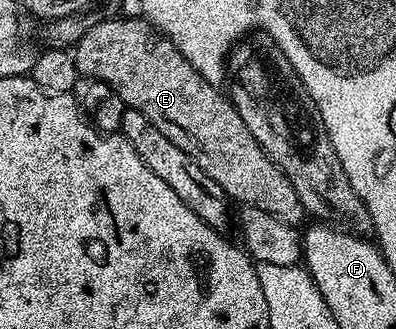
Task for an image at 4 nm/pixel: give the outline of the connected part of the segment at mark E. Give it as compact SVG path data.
M107 18L86 30L74 49L80 74L106 82L125 106L146 114L178 150L186 150L214 178L216 188L229 201L237 200L237 205L245 208L266 210L278 222L303 225L306 213L298 202L298 194L294 194L294 186L290 186L290 178L258 146L227 95L202 78L172 41L158 34L147 20L124 19Z

